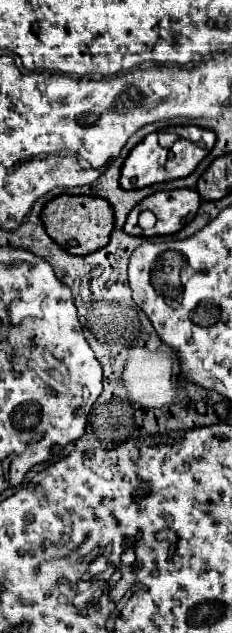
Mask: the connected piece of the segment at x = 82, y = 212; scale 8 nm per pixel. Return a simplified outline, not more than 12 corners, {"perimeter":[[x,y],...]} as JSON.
{"perimeter":[[60,194],[46,234],[76,256],[104,248],[114,210],[98,196]]}

